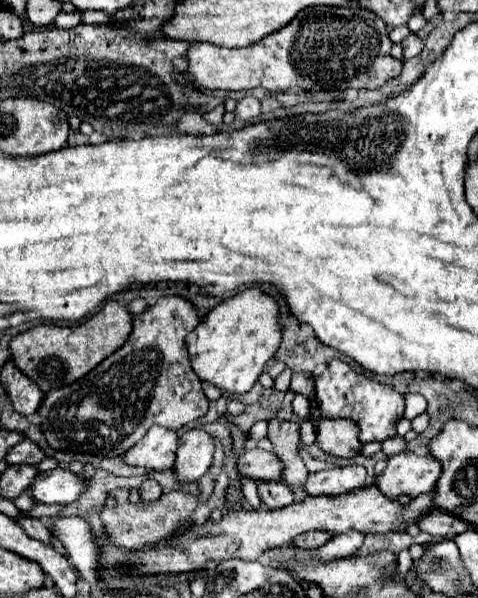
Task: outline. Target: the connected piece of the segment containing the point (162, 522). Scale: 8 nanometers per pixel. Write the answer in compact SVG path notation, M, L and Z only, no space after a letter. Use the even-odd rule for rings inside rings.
M174 491L168 495L162 495L158 501L154 503L126 503L126 505L118 505L114 509L104 509L100 513L100 519L104 523L104 533L106 537L122 547L122 549L142 549L144 543L158 543L162 539L166 539L168 535L172 535L174 531L180 529L180 523L188 519L188 515L196 509L196 497L190 493L182 493L182 491Z

